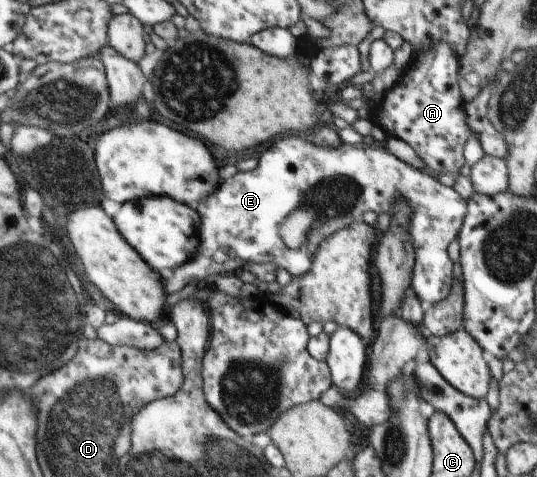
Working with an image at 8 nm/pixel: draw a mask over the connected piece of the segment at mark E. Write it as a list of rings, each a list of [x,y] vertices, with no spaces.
[[[296,133],[274,141],[258,159],[255,169],[238,172],[234,177],[218,183],[218,188],[212,195],[198,201],[198,249],[194,249],[194,255],[186,263],[165,274],[162,279],[164,293],[170,295],[181,291],[189,283],[196,283],[195,278],[239,273],[244,263],[274,263],[278,268],[286,269],[293,277],[303,275],[310,269],[314,249],[318,249],[324,237],[348,227],[352,221],[363,221],[362,215],[366,211],[376,214],[394,213],[400,199],[406,201],[412,209],[410,226],[407,227],[414,249],[414,270],[410,287],[424,310],[428,309],[450,296],[454,264],[448,257],[448,247],[460,232],[468,211],[467,200],[453,187],[442,185],[432,174],[403,163],[382,147],[376,149],[343,142],[338,147],[319,147],[306,141],[303,136],[298,137]]]

